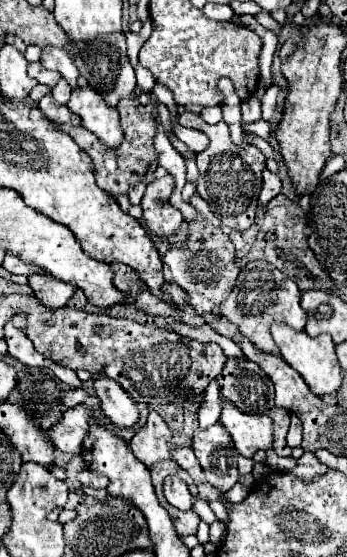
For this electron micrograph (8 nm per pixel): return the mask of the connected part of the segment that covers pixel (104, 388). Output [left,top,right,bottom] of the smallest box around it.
[94,373,138,427]

